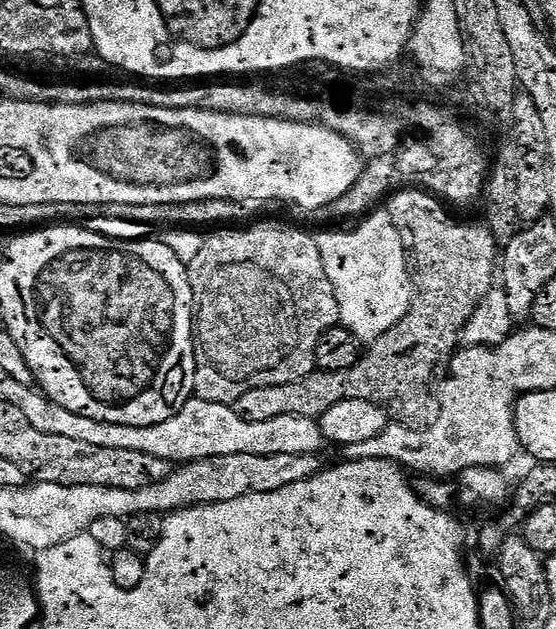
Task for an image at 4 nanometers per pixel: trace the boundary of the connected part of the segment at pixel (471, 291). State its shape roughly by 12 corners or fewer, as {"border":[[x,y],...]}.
{"border":[[436,196],[385,210],[413,268],[409,313],[349,369],[253,389],[245,421],[369,401],[439,416],[435,378],[493,290],[496,236]]}

